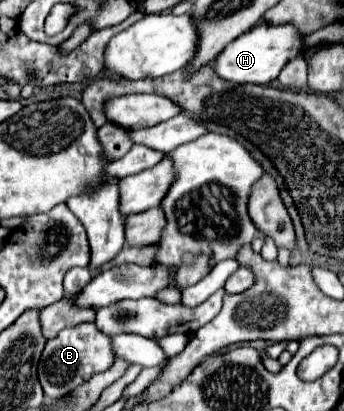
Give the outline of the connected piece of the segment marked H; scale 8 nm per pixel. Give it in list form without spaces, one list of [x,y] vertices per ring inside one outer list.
[[[260,24],[256,28],[252,28],[250,32],[242,34],[238,40],[232,40],[218,56],[216,60],[216,74],[224,80],[236,82],[236,84],[270,84],[278,78],[280,70],[294,60],[296,56],[300,56],[306,50],[304,46],[304,34],[296,32],[296,28],[292,28],[290,24],[282,24],[282,26],[272,26],[272,24]]]

